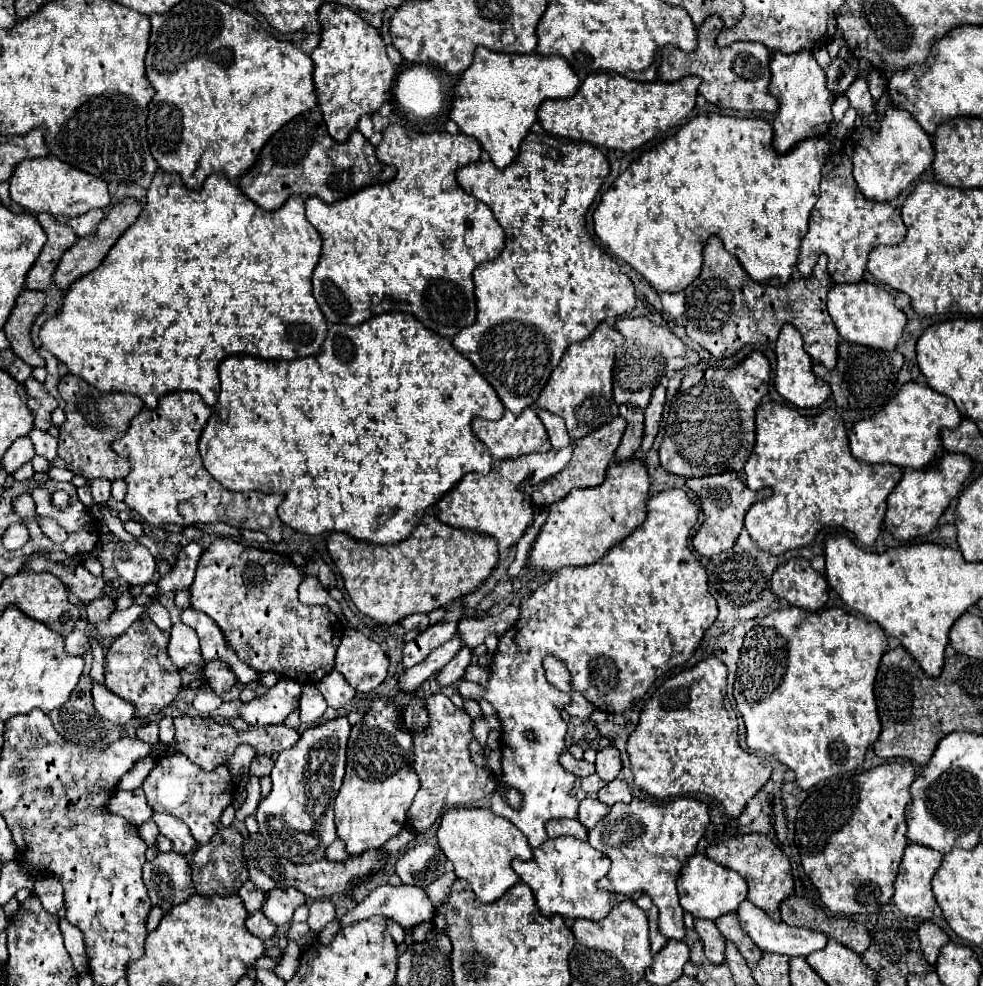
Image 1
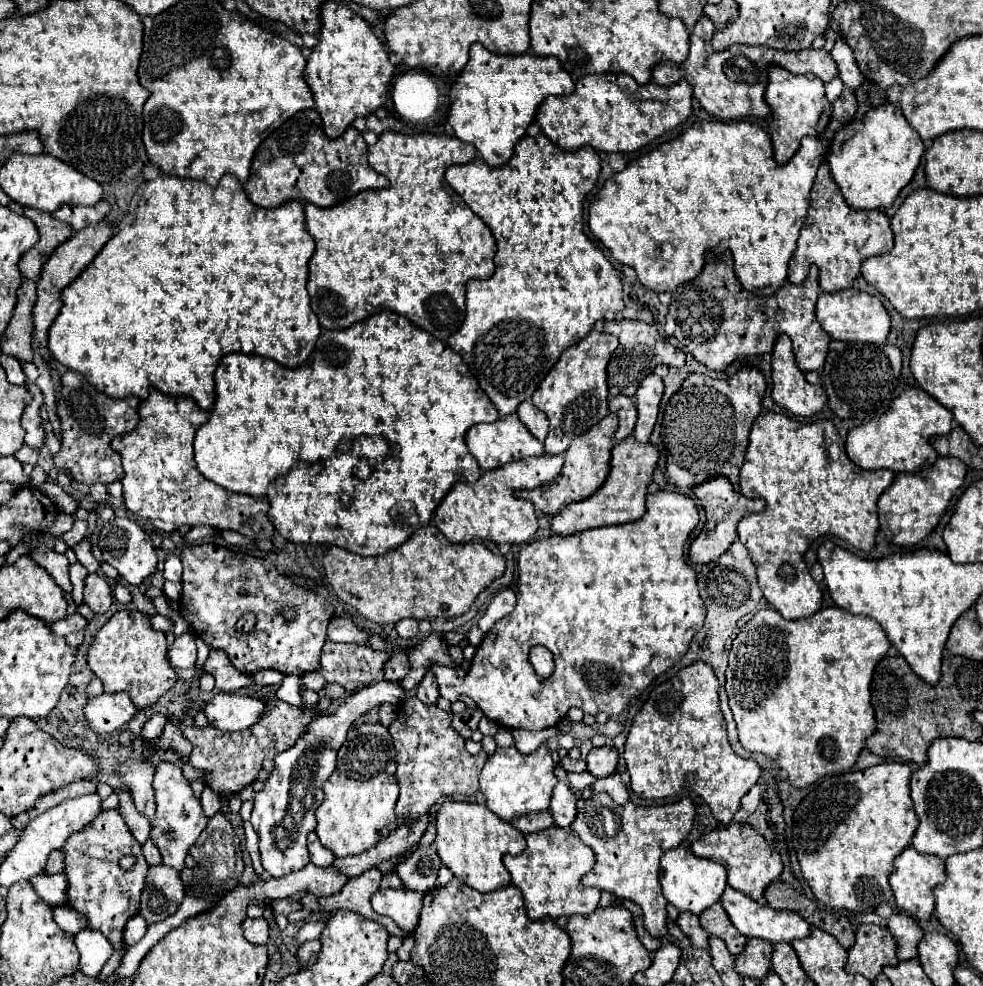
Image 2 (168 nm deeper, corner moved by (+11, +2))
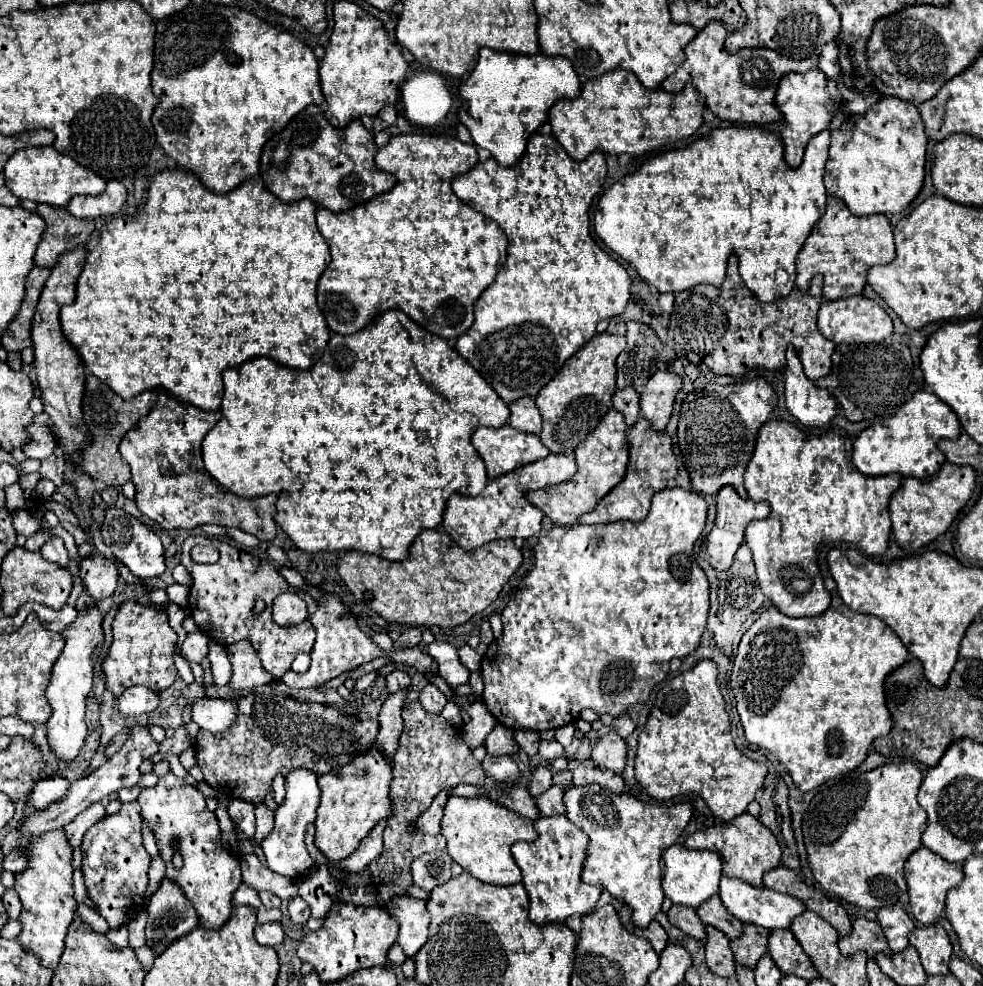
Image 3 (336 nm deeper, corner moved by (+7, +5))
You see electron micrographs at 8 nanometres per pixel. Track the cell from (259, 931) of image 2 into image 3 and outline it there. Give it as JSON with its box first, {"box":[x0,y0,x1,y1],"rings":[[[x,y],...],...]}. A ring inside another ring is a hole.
{"box":[255,922,283,946],"rings":[[[265,922],[255,926],[255,940],[263,946],[277,946],[283,942],[283,930],[279,922]]]}

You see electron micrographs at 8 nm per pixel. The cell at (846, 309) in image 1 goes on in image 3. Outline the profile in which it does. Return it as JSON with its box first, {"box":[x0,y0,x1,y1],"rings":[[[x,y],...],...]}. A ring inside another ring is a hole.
{"box":[817,296,893,344],"rings":[[[849,296],[841,300],[823,300],[817,316],[819,332],[835,344],[869,344],[883,342],[893,332],[893,322],[889,314],[871,298]]]}

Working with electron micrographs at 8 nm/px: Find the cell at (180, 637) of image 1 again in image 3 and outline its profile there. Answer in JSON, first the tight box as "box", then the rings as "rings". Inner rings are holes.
{"box":[181,630,209,662],"rings":[[[197,630],[197,632],[187,634],[185,642],[181,644],[181,654],[189,662],[201,662],[207,656],[207,646],[209,646],[209,638]]]}

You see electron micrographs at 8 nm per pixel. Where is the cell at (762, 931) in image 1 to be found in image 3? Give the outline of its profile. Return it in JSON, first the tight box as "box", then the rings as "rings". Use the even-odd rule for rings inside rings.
{"box":[719,878,807,930],"rings":[[[721,878],[721,892],[719,892],[725,908],[743,924],[755,924],[755,926],[763,926],[767,930],[779,930],[779,928],[789,928],[793,918],[801,916],[807,908],[803,906],[801,900],[791,898],[789,894],[781,894],[781,892],[773,892],[769,888],[753,888],[743,880],[737,878]]]}

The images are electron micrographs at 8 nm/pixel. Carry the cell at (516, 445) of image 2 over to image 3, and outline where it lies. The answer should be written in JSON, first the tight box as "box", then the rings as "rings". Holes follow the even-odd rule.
{"box":[473,424,549,478],"rings":[[[509,424],[501,428],[477,428],[473,446],[483,456],[489,478],[497,478],[509,470],[549,456],[539,436],[519,432]]]}

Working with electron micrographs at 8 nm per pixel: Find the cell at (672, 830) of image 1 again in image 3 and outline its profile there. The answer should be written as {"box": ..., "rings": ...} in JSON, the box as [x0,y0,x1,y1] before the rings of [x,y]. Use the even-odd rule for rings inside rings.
{"box":[563,784,693,928],"rings":[[[599,784],[567,788],[563,802],[567,808],[567,818],[591,838],[581,878],[587,884],[603,886],[611,892],[611,896],[631,906],[633,922],[639,928],[649,926],[661,910],[661,902],[665,898],[661,890],[661,854],[679,840],[691,820],[693,806],[689,802],[671,806],[645,804],[631,794],[615,794]]]}

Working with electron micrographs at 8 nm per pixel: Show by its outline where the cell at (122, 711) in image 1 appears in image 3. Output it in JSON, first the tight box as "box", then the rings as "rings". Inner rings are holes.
{"box":[117,686,159,718],"rings":[[[133,686],[119,696],[117,704],[119,704],[119,712],[123,716],[133,718],[133,716],[141,716],[145,712],[153,712],[159,706],[159,694],[145,686]]]}

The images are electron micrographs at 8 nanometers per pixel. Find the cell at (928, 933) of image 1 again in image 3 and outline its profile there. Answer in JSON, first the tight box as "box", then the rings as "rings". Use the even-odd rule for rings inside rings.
{"box":[877,906,915,954],"rings":[[[899,906],[881,908],[877,912],[877,922],[881,924],[881,928],[889,940],[889,948],[895,954],[909,948],[909,932],[915,930],[915,924],[903,908],[899,908]]]}

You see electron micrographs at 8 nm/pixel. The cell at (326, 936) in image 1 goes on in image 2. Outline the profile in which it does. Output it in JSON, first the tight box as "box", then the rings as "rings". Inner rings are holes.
{"box":[297,939,321,969],"rings":[[[315,939],[315,941],[305,941],[305,943],[299,945],[297,957],[299,957],[299,963],[301,963],[303,969],[309,967],[309,961],[317,961],[317,953],[319,953],[319,949],[321,949],[321,945],[319,945],[317,939]]]}

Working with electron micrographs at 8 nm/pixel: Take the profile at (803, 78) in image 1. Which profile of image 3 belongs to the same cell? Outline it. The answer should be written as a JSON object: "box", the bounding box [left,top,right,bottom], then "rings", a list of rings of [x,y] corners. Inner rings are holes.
{"box":[775,70,843,168],"rings":[[[809,70],[805,74],[795,74],[795,72],[785,74],[779,82],[775,104],[783,114],[781,138],[783,138],[783,146],[785,146],[785,162],[791,168],[797,168],[803,160],[807,142],[829,126],[829,122],[841,108],[843,98],[841,98],[841,92],[839,92],[835,80],[827,78],[821,70]]]}

